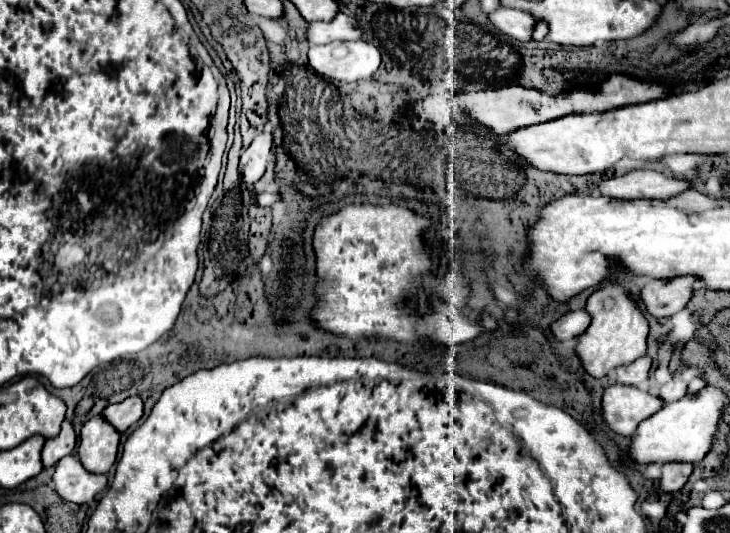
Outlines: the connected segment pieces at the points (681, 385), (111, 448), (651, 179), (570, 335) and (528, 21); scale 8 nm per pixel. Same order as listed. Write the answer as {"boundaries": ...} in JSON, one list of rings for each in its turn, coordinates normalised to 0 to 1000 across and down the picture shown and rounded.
{"boundaries":[[[[927,694],[927,698],[922,702],[922,713],[914,717],[914,720],[905,728],[903,747],[911,750],[911,754],[922,754],[922,750],[936,747],[938,739],[941,739],[941,717],[933,709],[933,698]]],[[[136,777],[114,795],[105,856],[122,886],[144,889],[158,871],[163,829],[166,811],[155,807],[155,799],[141,784],[141,777]]],[[[867,319],[856,330],[832,334],[821,345],[826,368],[840,371],[903,371],[914,375],[938,356],[947,356],[941,338],[927,338],[897,319]]],[[[796,578],[788,585],[777,585],[763,604],[758,604],[755,623],[763,638],[785,638],[796,630],[807,615],[807,608],[810,608],[810,593],[801,578]]],[[[684,15],[681,23],[670,26],[673,41],[695,68],[711,75],[711,79],[727,79],[730,56],[736,49],[736,34],[716,19],[705,15]]]]}

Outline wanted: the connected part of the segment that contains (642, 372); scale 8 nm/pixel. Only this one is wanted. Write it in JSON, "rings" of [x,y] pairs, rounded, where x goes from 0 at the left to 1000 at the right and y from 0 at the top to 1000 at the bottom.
{"rings":[[[878,668],[873,672],[873,679],[864,679],[859,687],[848,687],[842,694],[842,713],[848,720],[859,720],[859,724],[878,724],[886,709],[889,709],[889,694],[892,694],[895,672],[892,668]]]}

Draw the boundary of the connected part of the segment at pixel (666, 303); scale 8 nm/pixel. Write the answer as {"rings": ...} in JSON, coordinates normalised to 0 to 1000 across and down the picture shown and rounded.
{"rings":[[[955,518],[892,525],[886,537],[878,540],[878,567],[884,570],[886,585],[900,597],[922,593],[941,574],[955,529]]]}

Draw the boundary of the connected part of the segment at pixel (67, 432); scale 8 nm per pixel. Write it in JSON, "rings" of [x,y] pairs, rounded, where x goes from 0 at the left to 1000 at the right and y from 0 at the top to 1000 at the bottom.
{"rings":[[[89,788],[84,799],[84,811],[75,822],[67,822],[59,837],[59,856],[56,856],[59,874],[62,878],[75,874],[86,856],[92,856],[103,844],[103,833],[105,833],[105,814],[100,807],[100,795],[97,795],[97,788]]]}

